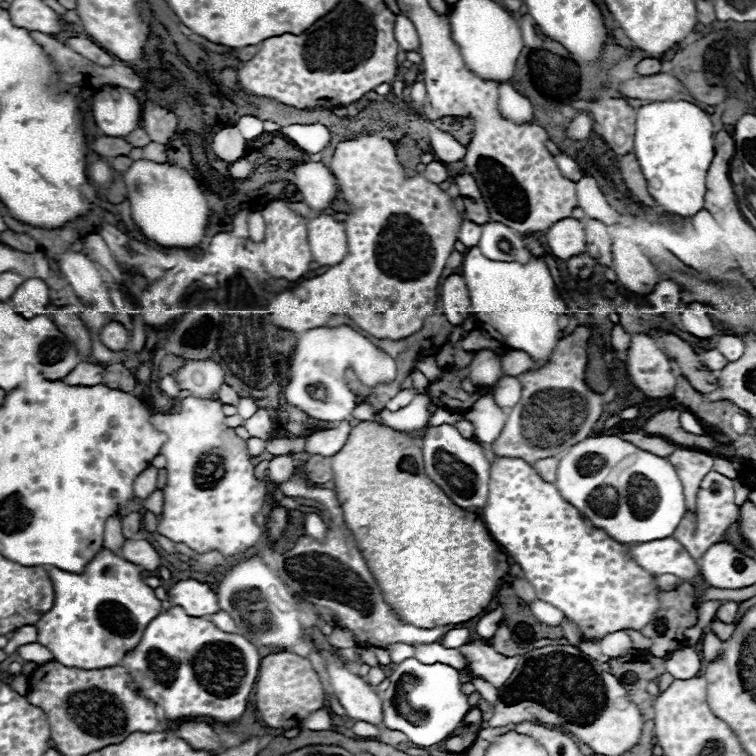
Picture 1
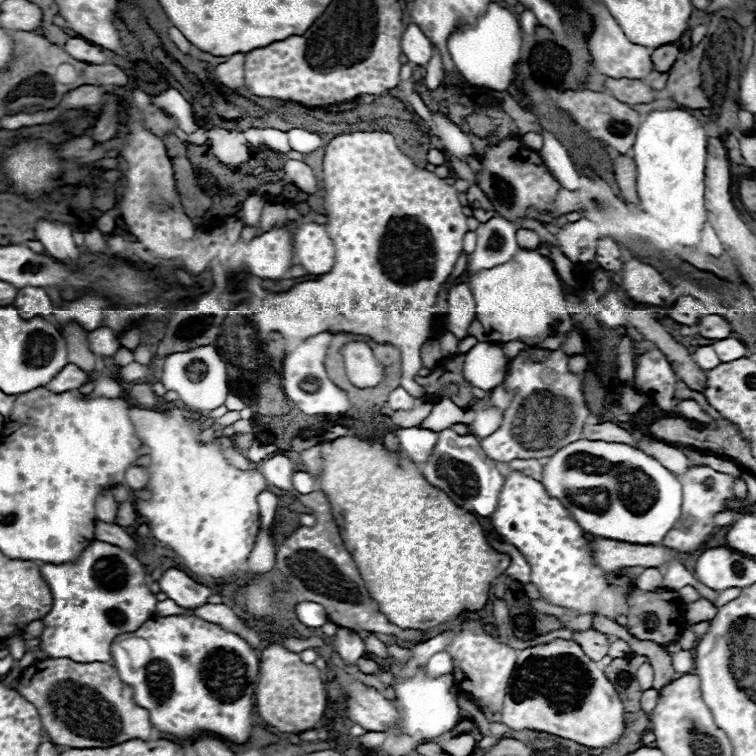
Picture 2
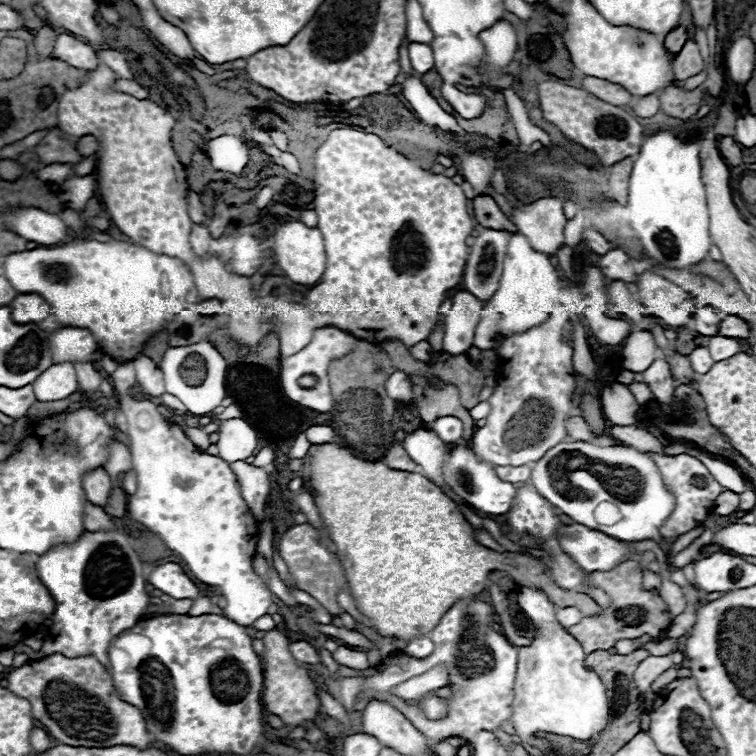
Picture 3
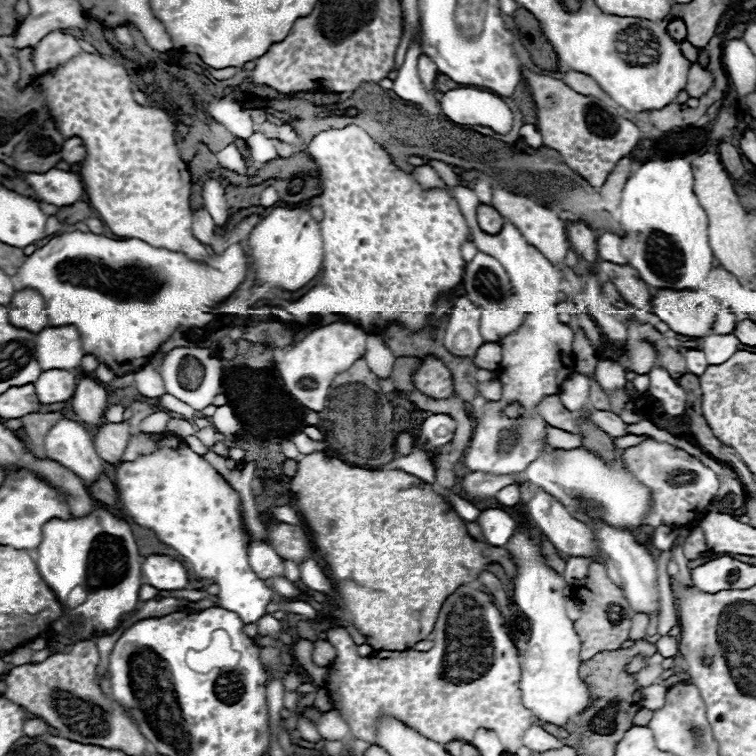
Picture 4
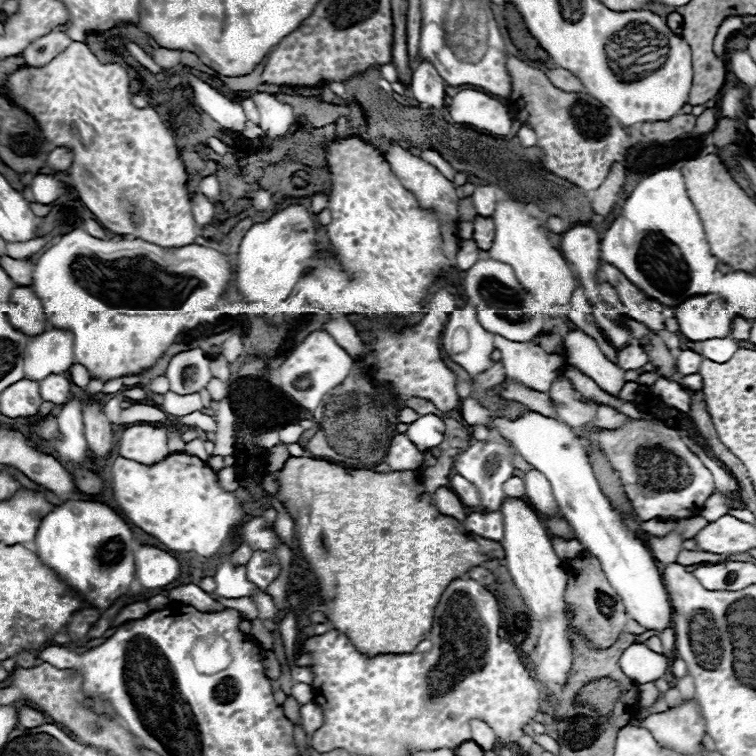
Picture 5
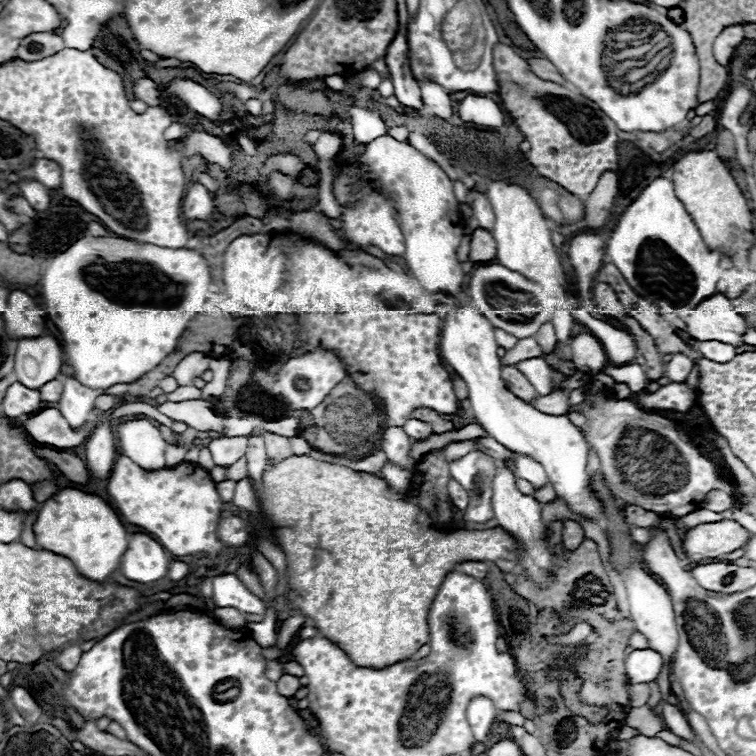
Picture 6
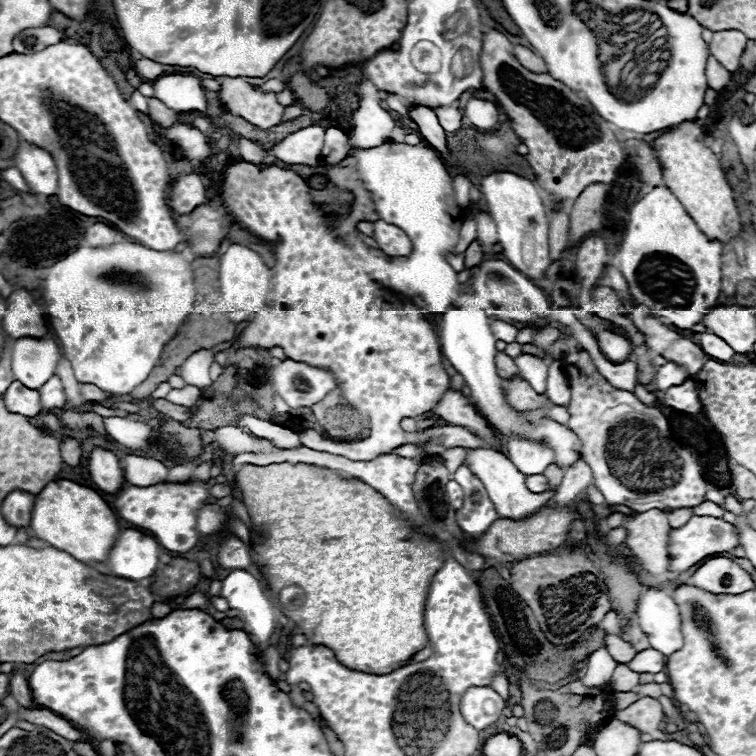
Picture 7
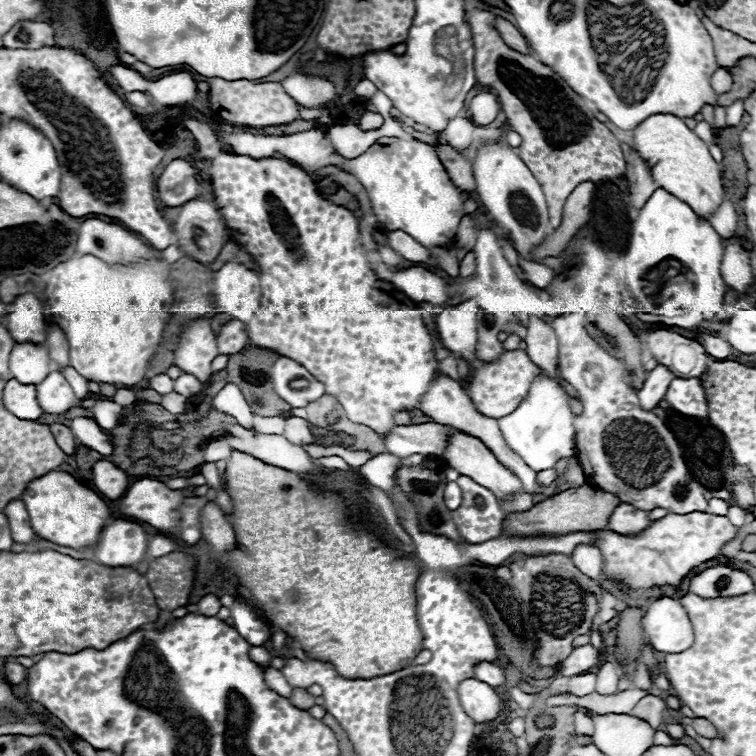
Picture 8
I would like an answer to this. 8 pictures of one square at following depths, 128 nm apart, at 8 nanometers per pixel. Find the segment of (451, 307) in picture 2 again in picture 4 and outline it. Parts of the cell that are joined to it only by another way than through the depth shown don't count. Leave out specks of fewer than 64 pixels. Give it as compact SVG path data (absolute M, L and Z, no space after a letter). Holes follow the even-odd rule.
M460 296L452 310L448 312L448 324L446 324L446 332L444 332L444 346L448 352L452 352L454 356L466 356L466 358L474 358L476 350L482 346L482 336L478 330L478 322L480 322L480 308L474 306L468 298ZM460 334L468 336L468 342L464 348L456 348L456 340Z

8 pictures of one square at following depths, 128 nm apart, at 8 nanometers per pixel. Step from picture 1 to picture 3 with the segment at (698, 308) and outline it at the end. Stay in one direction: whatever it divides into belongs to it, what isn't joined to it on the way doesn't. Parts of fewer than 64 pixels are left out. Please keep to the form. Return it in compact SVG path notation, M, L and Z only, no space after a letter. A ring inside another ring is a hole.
M728 316L718 326L718 336L726 338L746 338L748 336L748 324L736 316Z

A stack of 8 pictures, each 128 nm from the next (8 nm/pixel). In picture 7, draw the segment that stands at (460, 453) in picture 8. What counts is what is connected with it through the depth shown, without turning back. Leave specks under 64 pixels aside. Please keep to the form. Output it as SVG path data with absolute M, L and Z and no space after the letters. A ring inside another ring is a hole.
M488 448L468 450L466 464L470 464L470 468L474 470L474 474L486 486L486 492L488 492L490 500L494 502L494 508L498 510L498 518L508 518L508 520L524 520L524 518L530 518L532 514L536 514L554 496L554 492L550 492L550 490L548 492L542 492L542 494L530 492L526 488L526 476L520 474L516 470L516 466L504 454L500 454L496 450L488 450Z

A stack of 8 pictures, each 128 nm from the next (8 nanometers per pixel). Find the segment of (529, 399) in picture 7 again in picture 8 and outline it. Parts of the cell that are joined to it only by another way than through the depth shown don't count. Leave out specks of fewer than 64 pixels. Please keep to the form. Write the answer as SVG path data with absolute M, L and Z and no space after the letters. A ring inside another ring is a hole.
M524 350L504 352L500 360L490 362L490 364L482 364L472 374L472 380L466 386L466 392L472 398L478 412L486 414L488 418L502 418L502 416L514 412L522 404L522 400L528 396L530 384L536 378L536 374L540 374L540 368L530 362L530 358Z

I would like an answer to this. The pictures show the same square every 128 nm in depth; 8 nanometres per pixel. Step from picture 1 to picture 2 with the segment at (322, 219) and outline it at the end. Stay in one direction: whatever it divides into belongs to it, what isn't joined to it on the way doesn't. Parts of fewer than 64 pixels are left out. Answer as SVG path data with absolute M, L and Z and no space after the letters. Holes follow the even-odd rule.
M300 224L294 230L296 262L302 264L308 274L326 274L334 266L334 242L324 224Z

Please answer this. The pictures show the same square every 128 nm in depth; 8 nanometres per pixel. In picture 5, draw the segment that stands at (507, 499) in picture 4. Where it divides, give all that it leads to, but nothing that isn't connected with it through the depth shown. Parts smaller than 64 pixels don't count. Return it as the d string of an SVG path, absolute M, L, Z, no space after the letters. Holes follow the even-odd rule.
M518 476L506 480L504 486L502 486L502 490L504 490L504 494L506 494L508 498L522 498L522 496L526 494L526 492L524 492L524 480L518 478Z

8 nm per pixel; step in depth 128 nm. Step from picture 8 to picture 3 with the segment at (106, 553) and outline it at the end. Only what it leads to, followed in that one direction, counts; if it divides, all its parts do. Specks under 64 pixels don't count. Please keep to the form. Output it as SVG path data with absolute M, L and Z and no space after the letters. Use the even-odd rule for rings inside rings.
M174 562L154 568L154 572L148 576L148 582L154 588L162 590L164 594L172 596L174 600L186 600L186 598L196 600L200 596L198 586L188 578L188 574L182 570L182 566L174 564Z

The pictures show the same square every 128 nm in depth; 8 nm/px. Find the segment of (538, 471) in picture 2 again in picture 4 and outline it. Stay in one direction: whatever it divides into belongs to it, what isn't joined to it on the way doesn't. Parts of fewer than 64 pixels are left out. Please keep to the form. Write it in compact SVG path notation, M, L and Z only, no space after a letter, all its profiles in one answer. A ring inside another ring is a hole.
M470 472L462 478L462 488L474 498L492 498L500 488L508 484L518 484L522 480L526 480L524 472L502 474L502 476L494 476L486 472Z

